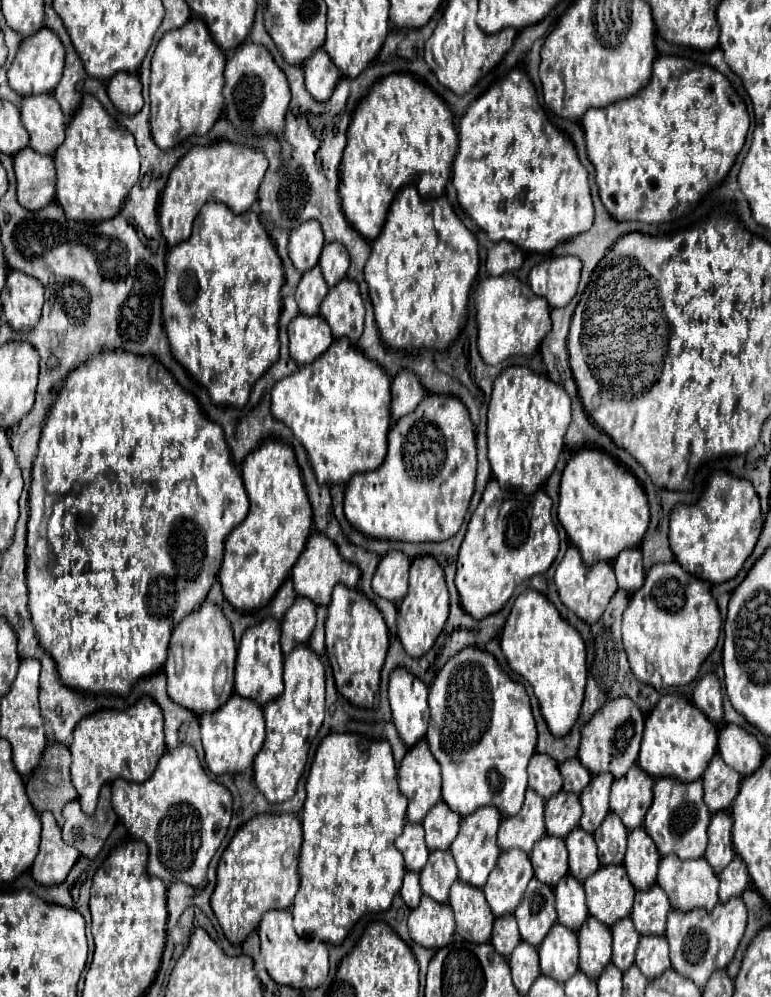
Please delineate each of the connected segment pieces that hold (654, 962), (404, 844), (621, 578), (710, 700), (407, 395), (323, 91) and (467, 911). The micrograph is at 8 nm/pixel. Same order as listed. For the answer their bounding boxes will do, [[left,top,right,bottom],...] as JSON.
[[635,936,671,980],[397,822,429,872],[613,548,645,594],[693,674,723,724],[391,372,425,420],[305,48,341,102],[449,880,495,944]]

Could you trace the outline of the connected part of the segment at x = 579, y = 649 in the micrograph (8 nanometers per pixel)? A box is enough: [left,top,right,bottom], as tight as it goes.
[501,588,587,738]

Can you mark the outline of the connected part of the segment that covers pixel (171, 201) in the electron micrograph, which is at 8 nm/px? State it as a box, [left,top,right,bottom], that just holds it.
[159,140,267,246]

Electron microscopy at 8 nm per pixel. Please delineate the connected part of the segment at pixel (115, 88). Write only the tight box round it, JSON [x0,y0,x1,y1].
[107,74,143,114]

